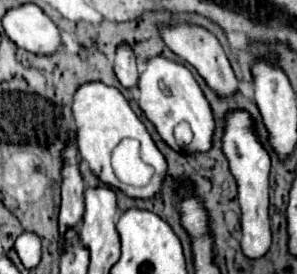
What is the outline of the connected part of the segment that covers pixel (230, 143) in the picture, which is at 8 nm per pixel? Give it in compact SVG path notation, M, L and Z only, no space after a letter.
M234 109L224 115L226 127L222 135L222 151L230 163L230 171L238 183L238 201L242 207L242 251L246 257L260 257L268 251L270 223L268 223L268 175L270 175L270 153L260 143L254 117L244 109Z

